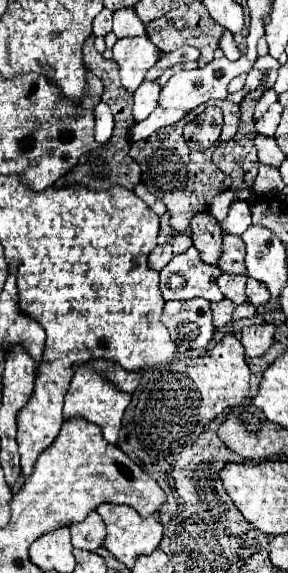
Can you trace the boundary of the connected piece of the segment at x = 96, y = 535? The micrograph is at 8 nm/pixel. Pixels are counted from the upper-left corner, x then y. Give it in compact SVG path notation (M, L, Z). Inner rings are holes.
M91 512L83 522L71 524L71 542L79 550L97 550L105 540L105 524L97 512Z

